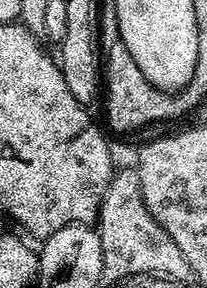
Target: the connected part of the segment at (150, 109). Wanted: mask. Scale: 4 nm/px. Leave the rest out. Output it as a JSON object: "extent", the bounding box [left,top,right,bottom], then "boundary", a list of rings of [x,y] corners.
{"extent":[103,39,188,133],"boundary":[[[119,39],[113,40],[110,47],[108,44],[103,59],[103,103],[104,99],[107,123],[117,133],[129,133],[169,119],[181,121],[188,116],[181,111],[178,92],[163,92],[157,87],[150,87]]]}

